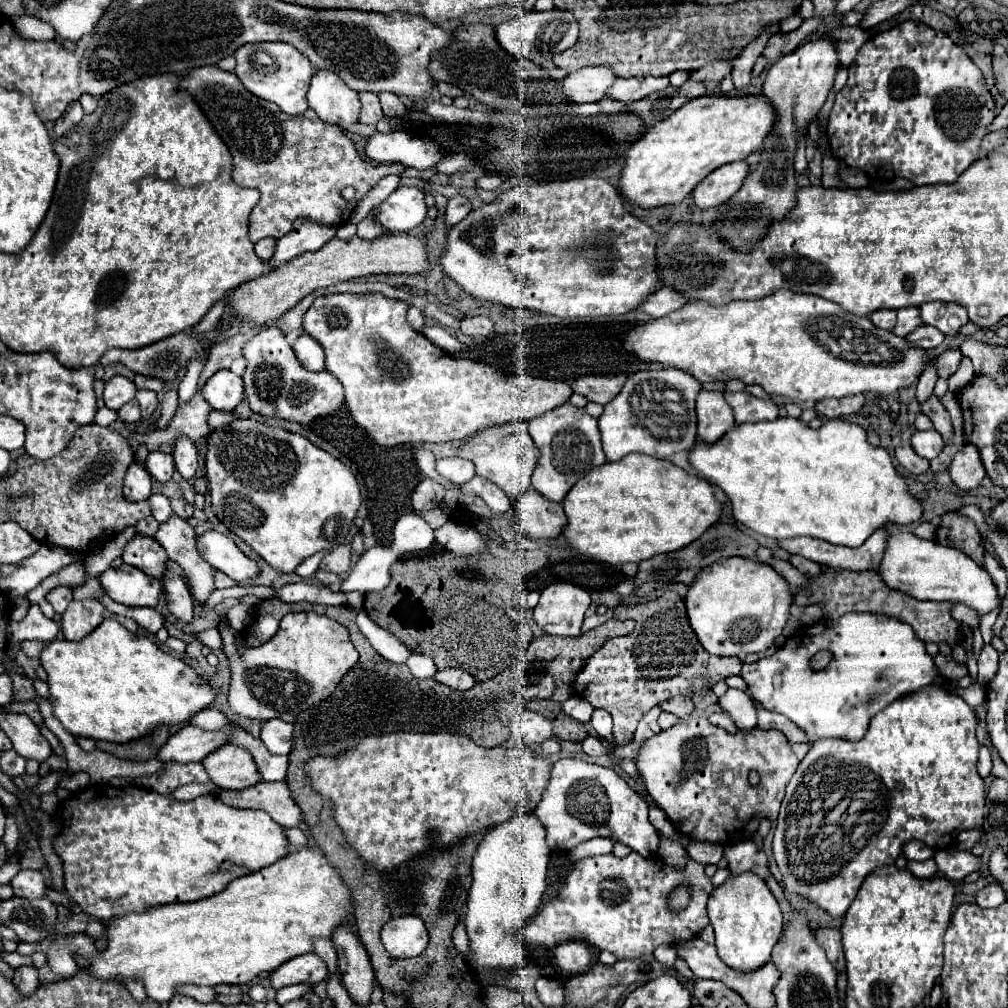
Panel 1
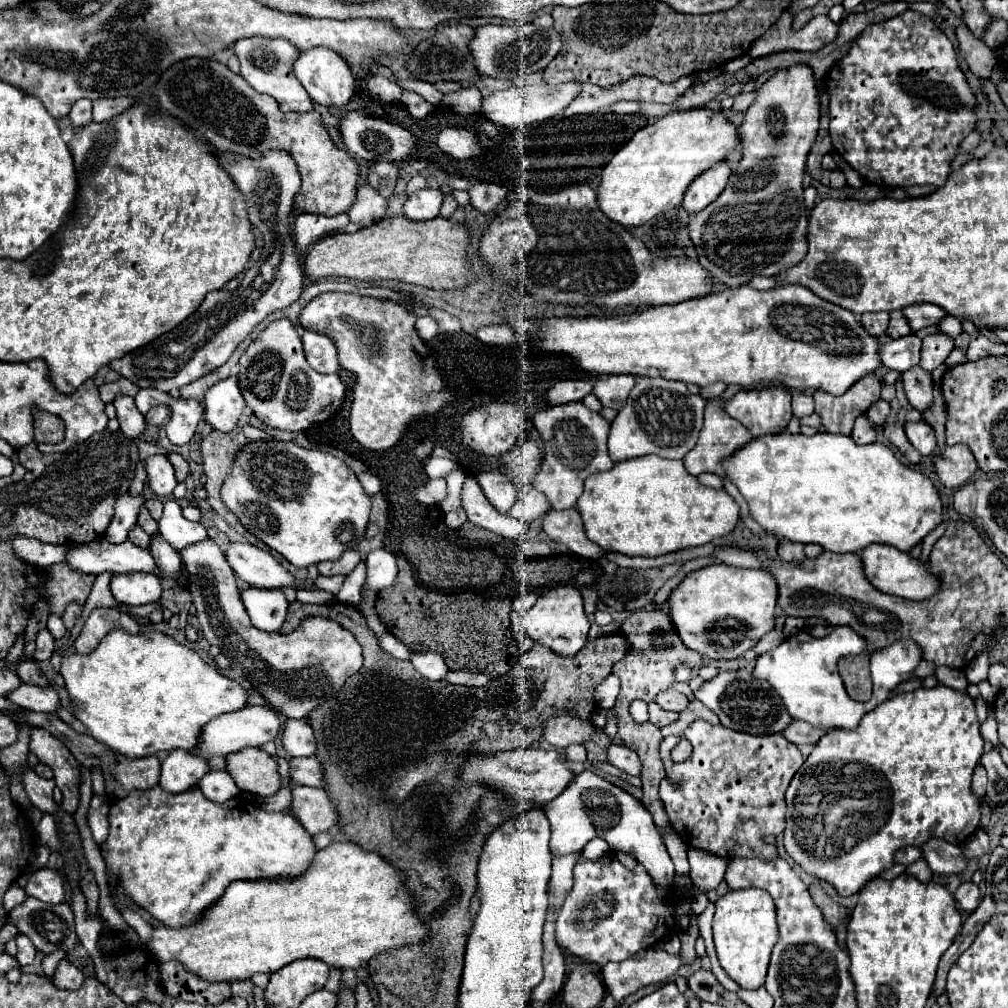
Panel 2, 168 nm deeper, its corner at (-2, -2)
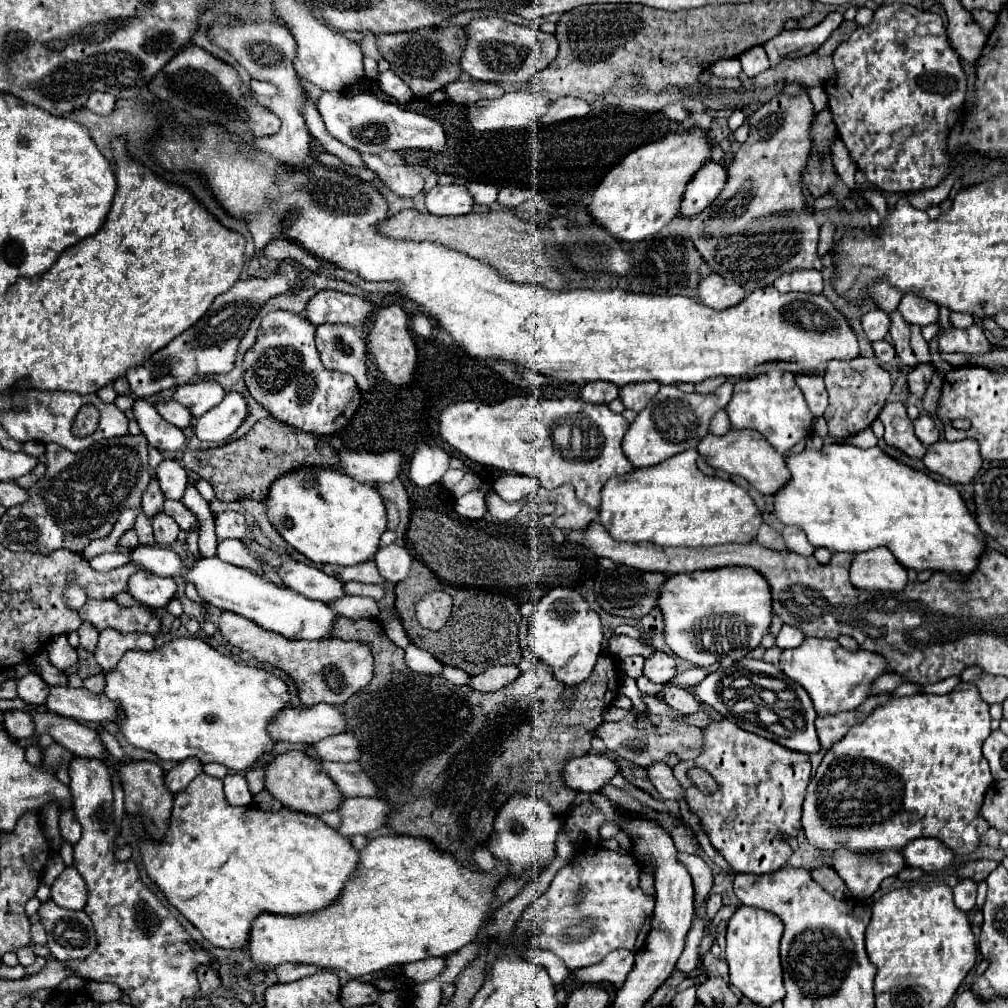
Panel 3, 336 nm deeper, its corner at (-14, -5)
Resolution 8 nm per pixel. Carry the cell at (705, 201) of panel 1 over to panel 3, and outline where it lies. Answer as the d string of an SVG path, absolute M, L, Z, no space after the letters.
M706 162L686 184L682 202L680 202L680 214L682 216L696 216L706 206L712 204L712 200L722 192L724 184L728 180L726 168L716 162Z

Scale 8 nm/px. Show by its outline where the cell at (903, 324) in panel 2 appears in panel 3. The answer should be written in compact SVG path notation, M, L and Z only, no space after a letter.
M896 310L896 312L890 312L890 338L894 342L894 348L896 348L896 354L898 358L906 364L906 366L916 366L916 356L910 348L910 326L908 322L902 320L902 314Z

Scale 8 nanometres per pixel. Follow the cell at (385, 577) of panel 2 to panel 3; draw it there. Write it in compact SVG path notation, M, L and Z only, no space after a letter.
M390 544L390 546L384 546L376 552L374 562L376 562L378 572L384 580L388 580L392 584L398 584L400 580L404 580L408 576L412 556L406 548Z

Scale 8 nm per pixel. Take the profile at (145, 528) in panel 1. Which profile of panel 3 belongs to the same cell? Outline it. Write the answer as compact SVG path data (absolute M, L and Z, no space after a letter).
M152 476L152 482L148 484L148 490L142 494L142 512L144 512L148 518L152 518L152 516L158 512L158 508L162 508L162 504L164 504L162 490L160 490L156 478Z

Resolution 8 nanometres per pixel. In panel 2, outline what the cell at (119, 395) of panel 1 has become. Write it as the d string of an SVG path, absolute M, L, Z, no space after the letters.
M116 395L116 399L112 401L114 407L116 407L116 413L118 413L118 421L120 421L120 431L126 433L128 437L138 437L144 427L146 427L146 421L142 417L142 413L136 409L134 405L134 397L130 395Z

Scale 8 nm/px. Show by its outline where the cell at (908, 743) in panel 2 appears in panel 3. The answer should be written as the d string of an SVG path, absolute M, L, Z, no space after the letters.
M960 682L944 696L914 694L892 698L876 706L862 724L850 728L850 732L826 752L816 776L808 784L802 814L808 844L824 852L848 848L852 852L874 854L890 850L902 852L902 848L916 838L938 838L958 856L972 854L980 844L980 836L988 830L988 822L982 820L978 812L992 784L990 766L982 756L982 744L992 732L990 720L988 704L980 698L978 688L968 682Z

